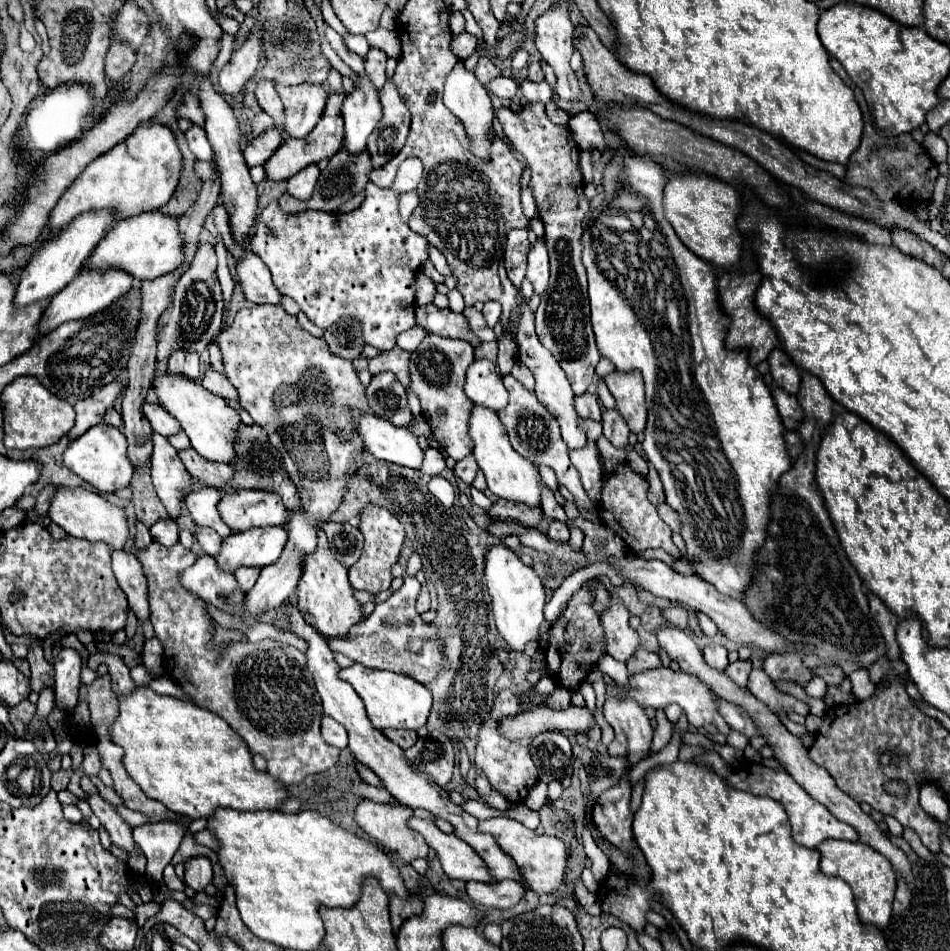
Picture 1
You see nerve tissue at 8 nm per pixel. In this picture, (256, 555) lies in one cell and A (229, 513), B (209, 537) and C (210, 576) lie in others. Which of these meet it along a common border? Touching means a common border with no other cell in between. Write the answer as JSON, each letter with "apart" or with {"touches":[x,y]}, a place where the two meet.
{"A":{"touches":[258,526]},"B":{"touches":[220,548]},"C":{"touches":[222,568]}}

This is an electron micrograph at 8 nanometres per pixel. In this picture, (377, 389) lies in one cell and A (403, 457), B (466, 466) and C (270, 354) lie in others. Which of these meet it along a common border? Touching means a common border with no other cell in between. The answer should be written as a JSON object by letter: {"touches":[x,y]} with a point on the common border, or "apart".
{"A":{"touches":[391,421]},"B":"apart","C":{"touches":[368,401]}}

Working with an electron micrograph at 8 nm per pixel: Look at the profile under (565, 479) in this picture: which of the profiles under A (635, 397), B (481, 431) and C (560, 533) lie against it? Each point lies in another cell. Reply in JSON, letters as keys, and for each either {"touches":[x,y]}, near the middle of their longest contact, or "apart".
{"A":"apart","B":{"touches":[511,443]},"C":"apart"}

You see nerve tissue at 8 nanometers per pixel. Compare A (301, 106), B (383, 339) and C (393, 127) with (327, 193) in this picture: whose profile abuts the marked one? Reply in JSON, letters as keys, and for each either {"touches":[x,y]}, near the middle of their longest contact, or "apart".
{"A":"apart","B":{"touches":[304,210]},"C":{"touches":[370,156]}}

